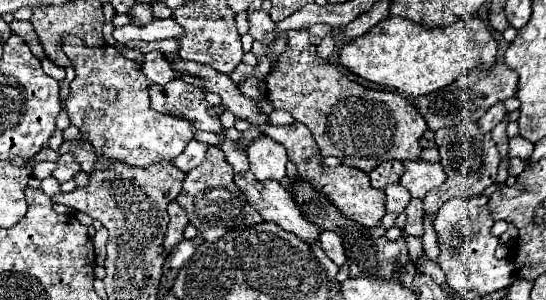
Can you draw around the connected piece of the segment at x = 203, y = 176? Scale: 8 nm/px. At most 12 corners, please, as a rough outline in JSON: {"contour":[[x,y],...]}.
{"contour":[[219,147],[185,173],[177,201],[203,241],[263,217]]}

